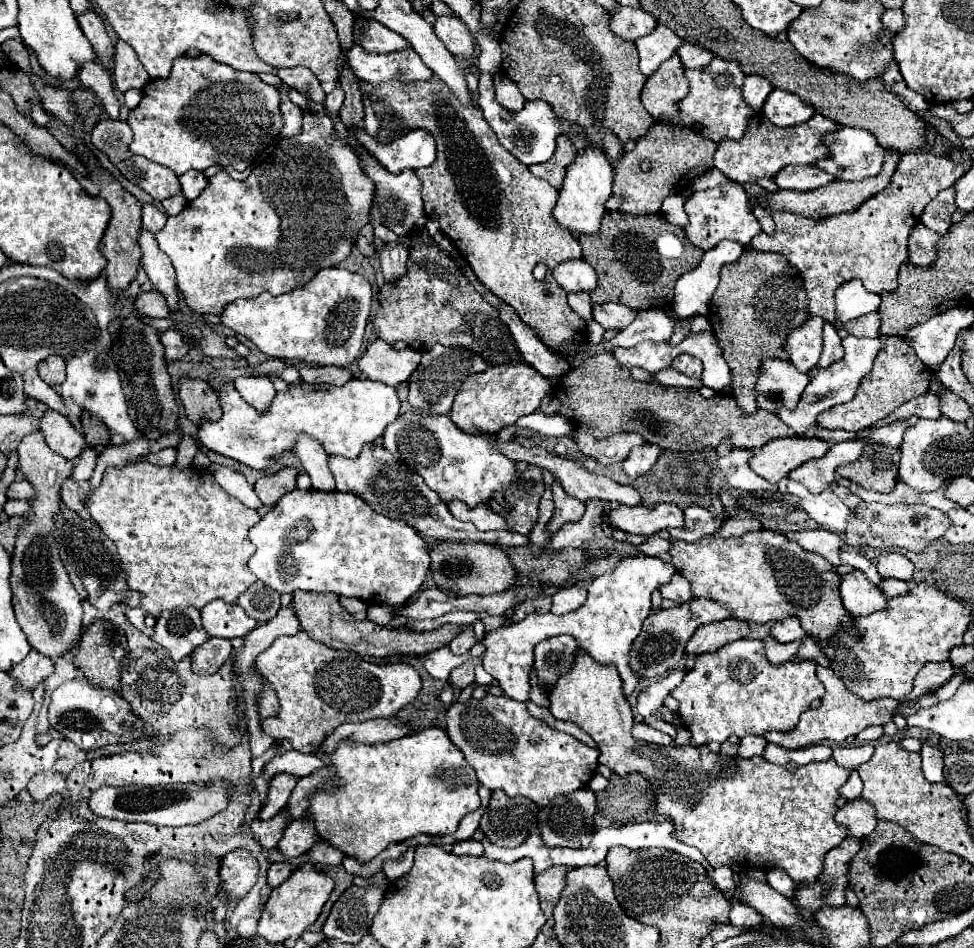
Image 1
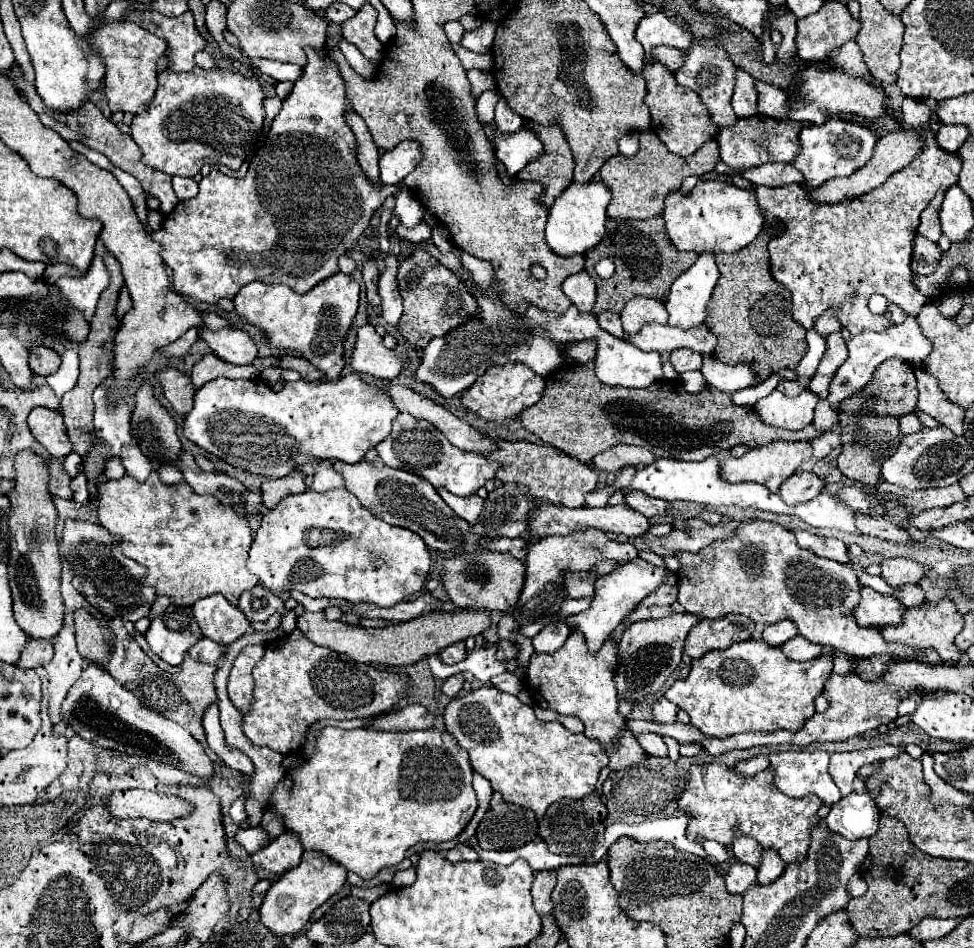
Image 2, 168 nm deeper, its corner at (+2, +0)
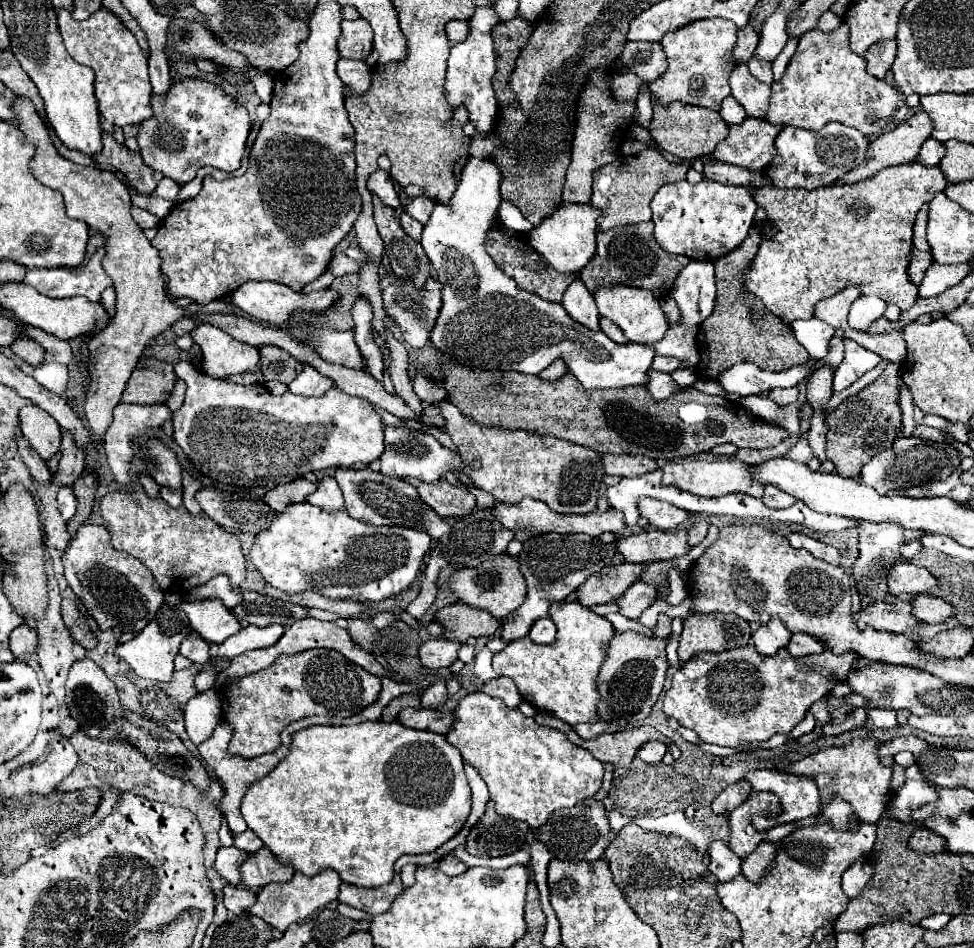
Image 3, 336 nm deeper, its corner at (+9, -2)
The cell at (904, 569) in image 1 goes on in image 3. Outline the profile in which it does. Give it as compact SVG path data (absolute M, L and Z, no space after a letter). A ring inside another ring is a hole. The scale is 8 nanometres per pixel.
M895 563L887 575L887 587L891 595L929 593L935 585L937 581L927 569L911 563Z

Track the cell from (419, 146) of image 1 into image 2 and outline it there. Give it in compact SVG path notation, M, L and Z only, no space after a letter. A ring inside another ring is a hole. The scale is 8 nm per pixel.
M402 141L392 151L380 157L380 181L384 185L400 185L402 179L416 169L420 161L420 145L414 141Z

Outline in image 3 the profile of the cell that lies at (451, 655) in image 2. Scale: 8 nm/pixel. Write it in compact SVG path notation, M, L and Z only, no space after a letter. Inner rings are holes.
M429 639L419 649L419 659L429 669L443 669L451 667L451 663L457 661L459 643L447 641L447 639Z

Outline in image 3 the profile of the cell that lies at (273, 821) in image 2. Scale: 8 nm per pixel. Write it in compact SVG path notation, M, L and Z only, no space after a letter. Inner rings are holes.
M247 829L247 831L243 831L241 835L235 835L235 847L255 853L255 851L259 851L259 849L263 847L263 843L261 843L261 839L259 839L255 833L251 833L251 831Z

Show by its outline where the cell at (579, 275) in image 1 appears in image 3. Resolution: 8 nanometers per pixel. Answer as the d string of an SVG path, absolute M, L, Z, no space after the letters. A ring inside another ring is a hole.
M575 279L563 297L563 307L577 323L585 325L587 329L599 329L599 311L595 305L593 295L587 291L581 279Z

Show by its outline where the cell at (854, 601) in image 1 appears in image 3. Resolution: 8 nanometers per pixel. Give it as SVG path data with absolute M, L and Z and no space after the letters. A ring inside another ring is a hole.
M875 601L857 613L859 629L873 627L879 631L909 633L915 625L917 625L917 619L911 615L911 605L907 601L899 601L899 603Z

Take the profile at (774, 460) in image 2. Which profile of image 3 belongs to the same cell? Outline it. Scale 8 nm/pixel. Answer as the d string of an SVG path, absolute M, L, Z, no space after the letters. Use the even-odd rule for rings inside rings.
M683 459L679 463L675 461L663 461L663 483L675 485L683 491L701 495L701 497L721 497L727 493L747 493L753 497L763 495L763 485L755 483L751 477L751 467L749 463L743 463L739 459L721 459L721 461L705 461L705 459Z

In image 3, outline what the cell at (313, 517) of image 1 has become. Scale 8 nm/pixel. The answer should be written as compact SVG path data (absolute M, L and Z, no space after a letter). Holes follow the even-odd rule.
M307 501L291 503L285 511L275 513L269 529L255 535L251 547L251 563L263 575L265 583L285 593L317 591L327 599L351 599L351 601L383 601L391 595L399 595L407 589L429 551L431 537L425 531L415 531L407 527L377 527L353 519L345 509L323 511Z

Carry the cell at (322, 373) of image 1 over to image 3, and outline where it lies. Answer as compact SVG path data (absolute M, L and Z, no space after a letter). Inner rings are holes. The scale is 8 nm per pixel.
M265 345L259 349L261 351L261 373L265 381L281 381L281 383L291 383L303 369L303 365L291 357L287 351Z

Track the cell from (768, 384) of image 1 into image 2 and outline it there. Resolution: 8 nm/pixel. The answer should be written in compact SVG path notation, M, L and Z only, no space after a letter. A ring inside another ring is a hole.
M782 379L776 389L778 389L780 393L784 393L786 397L796 397L796 395L800 395L800 391L802 391L802 387L800 387L798 381L788 381L788 379Z

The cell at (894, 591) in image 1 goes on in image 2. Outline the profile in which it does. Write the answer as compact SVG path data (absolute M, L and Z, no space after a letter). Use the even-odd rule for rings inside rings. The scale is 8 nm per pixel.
M906 585L902 589L898 589L898 601L906 607L906 609L912 609L912 607L918 607L922 605L926 599L924 599L924 591L918 587L918 585Z

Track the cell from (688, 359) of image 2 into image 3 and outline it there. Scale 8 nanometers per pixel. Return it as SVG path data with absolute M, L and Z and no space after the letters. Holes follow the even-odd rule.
M659 355L653 359L653 365L651 365L651 369L663 371L663 373L671 373L671 371L675 371L675 369L679 369L679 367L681 367L681 361L679 361L679 359L659 357Z

